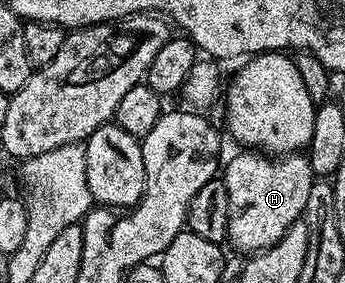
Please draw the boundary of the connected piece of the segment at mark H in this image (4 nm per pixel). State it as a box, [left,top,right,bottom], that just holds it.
[223,150,314,254]

